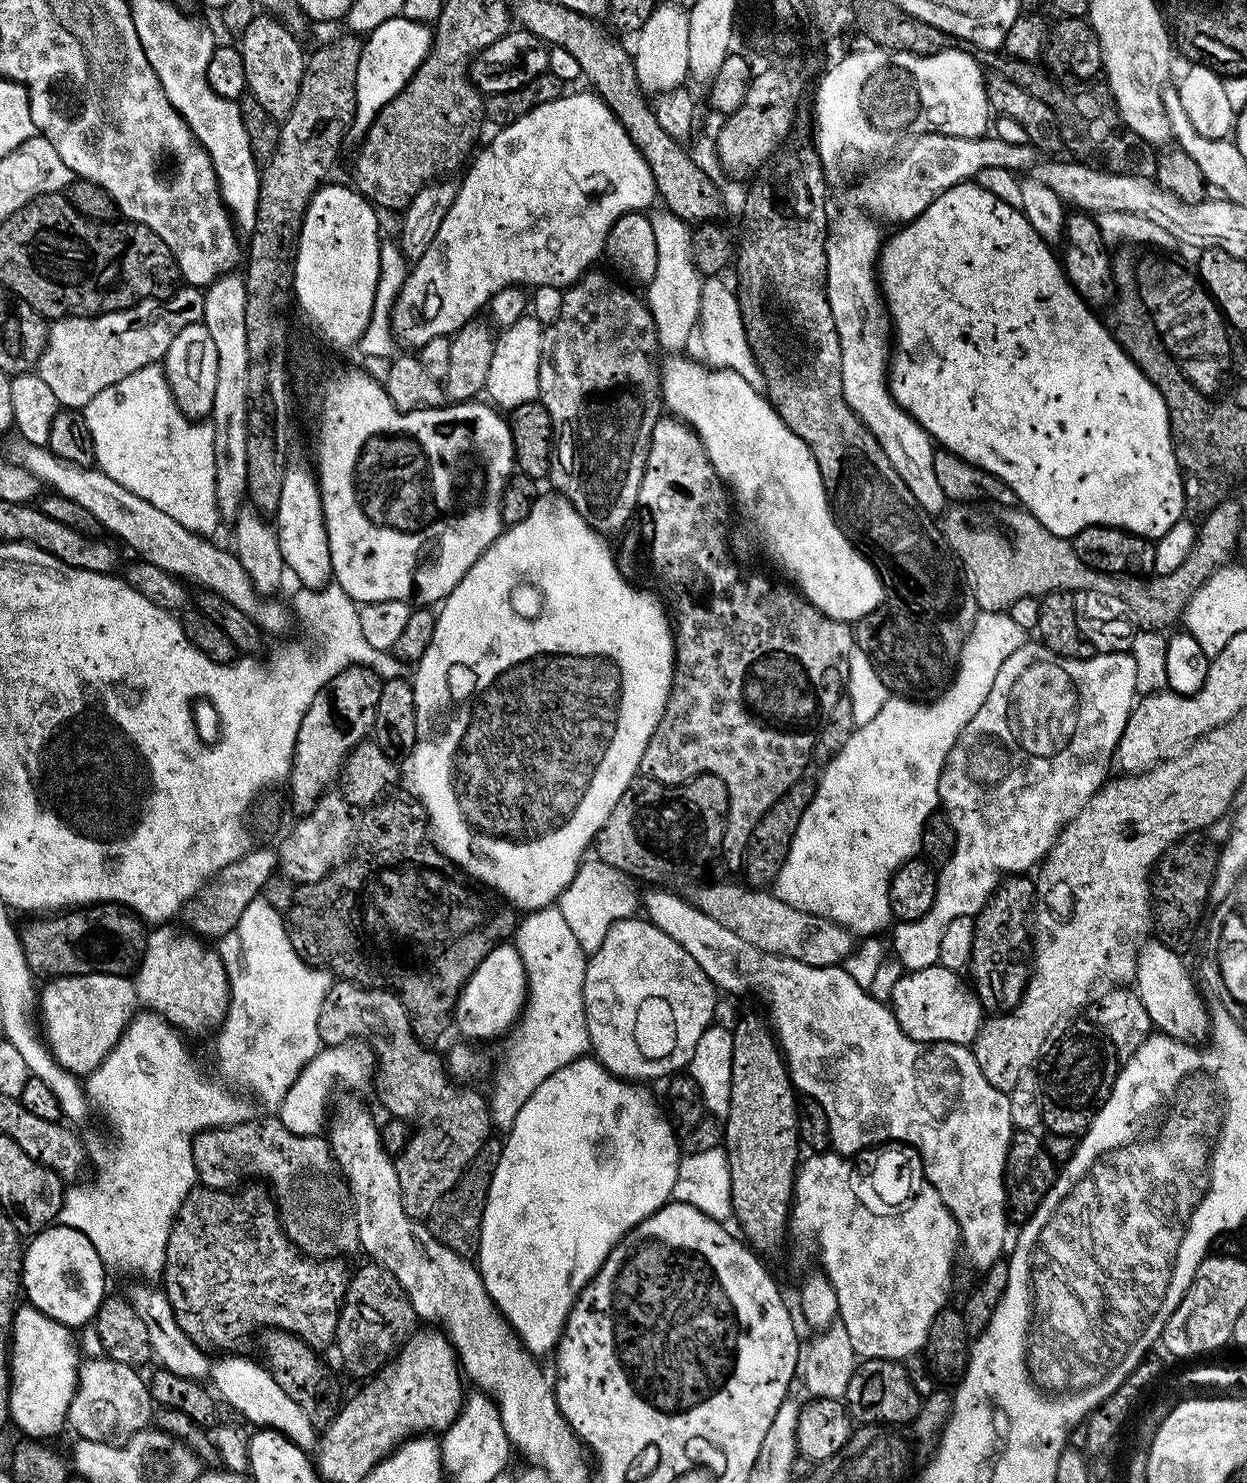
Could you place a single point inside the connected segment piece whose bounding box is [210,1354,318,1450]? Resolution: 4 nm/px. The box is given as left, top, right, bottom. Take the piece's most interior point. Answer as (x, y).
(249, 1388)

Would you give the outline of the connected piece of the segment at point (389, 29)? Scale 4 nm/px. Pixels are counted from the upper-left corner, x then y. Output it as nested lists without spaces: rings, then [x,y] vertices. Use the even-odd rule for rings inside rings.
[[[395,16],[389,17],[388,19],[384,20],[382,23],[377,24],[375,28],[373,28],[367,38],[363,41],[362,50],[360,54],[360,60],[358,62],[358,70],[355,78],[355,100],[358,104],[358,110],[364,112],[364,110],[368,111],[369,114],[373,112],[377,112],[382,109],[386,103],[390,103],[394,97],[397,96],[398,93],[401,92],[402,89],[406,86],[407,82],[413,77],[417,68],[420,67],[423,60],[427,57],[430,52],[430,47],[432,46],[432,39],[433,39],[433,31],[429,25],[426,25],[423,22],[417,22],[412,19],[408,19],[403,16]]]

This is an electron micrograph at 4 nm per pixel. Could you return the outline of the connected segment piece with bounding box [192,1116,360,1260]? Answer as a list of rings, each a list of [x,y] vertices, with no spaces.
[[[269,1116],[236,1127],[210,1128],[199,1133],[192,1141],[192,1156],[197,1181],[205,1188],[231,1191],[246,1178],[267,1176],[277,1200],[283,1235],[303,1255],[311,1259],[334,1260],[340,1254],[346,1256],[359,1251],[358,1226],[349,1186],[332,1156],[329,1141],[323,1135],[296,1135],[287,1130],[279,1117]]]

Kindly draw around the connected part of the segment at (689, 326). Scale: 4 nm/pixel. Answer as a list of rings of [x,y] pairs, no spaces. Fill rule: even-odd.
[[[670,216],[670,225],[656,220],[652,226],[656,232],[657,266],[654,278],[646,286],[647,308],[661,348],[668,352],[681,353],[685,351],[689,334],[699,321],[702,278],[698,276],[692,262],[694,238],[690,232],[683,232],[685,223],[673,216]]]

